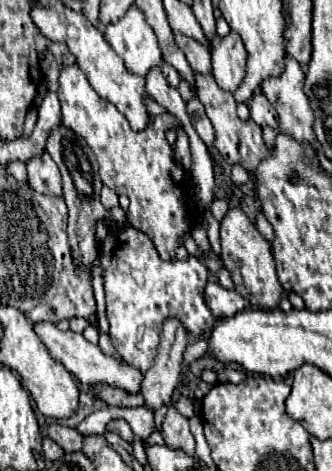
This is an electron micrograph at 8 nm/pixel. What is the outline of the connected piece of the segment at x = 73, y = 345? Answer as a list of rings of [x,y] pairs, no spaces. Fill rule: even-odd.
[[[48,321],[36,323],[34,329],[40,335],[42,343],[48,347],[50,355],[56,361],[60,361],[82,385],[106,383],[106,385],[112,385],[112,387],[120,387],[122,391],[128,391],[128,393],[140,393],[140,383],[142,383],[144,375],[140,371],[136,371],[136,367],[132,367],[132,365],[128,365],[124,361],[118,361],[118,359],[102,353],[102,349],[98,345],[92,345],[80,333],[60,331],[54,323],[48,323]]]

